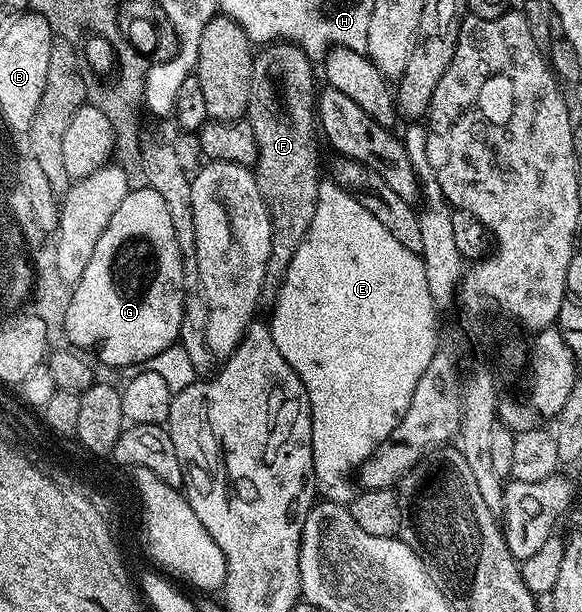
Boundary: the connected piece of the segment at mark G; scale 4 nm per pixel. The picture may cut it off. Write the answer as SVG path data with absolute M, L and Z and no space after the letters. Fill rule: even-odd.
M153 187L128 189L71 294L64 320L71 345L83 352L92 350L107 366L141 365L178 343L183 318L182 252L169 207Z

